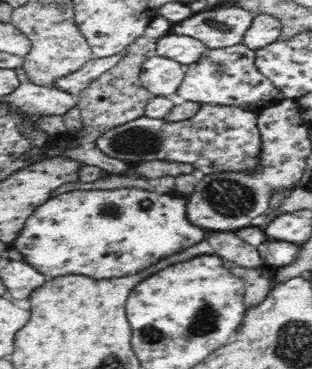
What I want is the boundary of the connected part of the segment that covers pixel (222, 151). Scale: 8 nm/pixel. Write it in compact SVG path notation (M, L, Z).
M205 104L193 117L176 122L166 121L165 118L138 117L108 129L93 145L105 155L128 164L166 159L193 165L199 176L217 172L252 174L257 171L261 153L261 134L257 121L257 114L237 106Z

